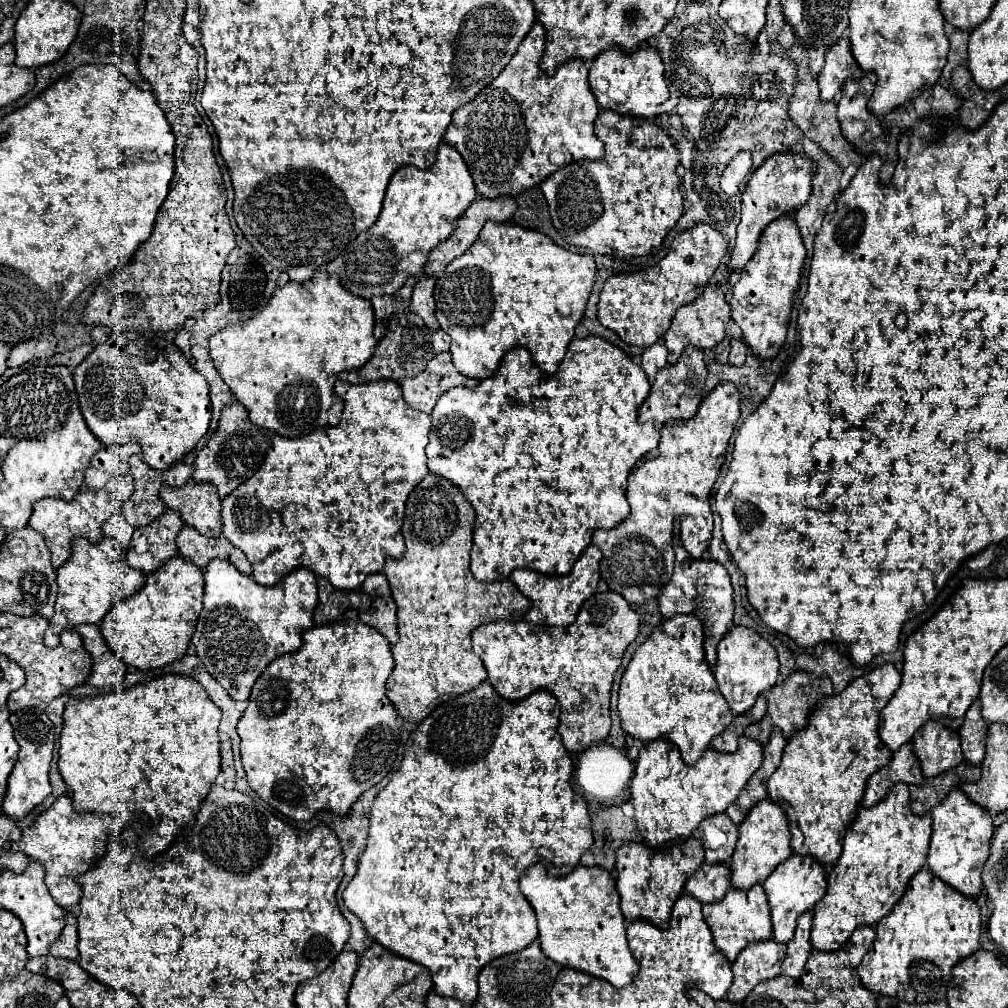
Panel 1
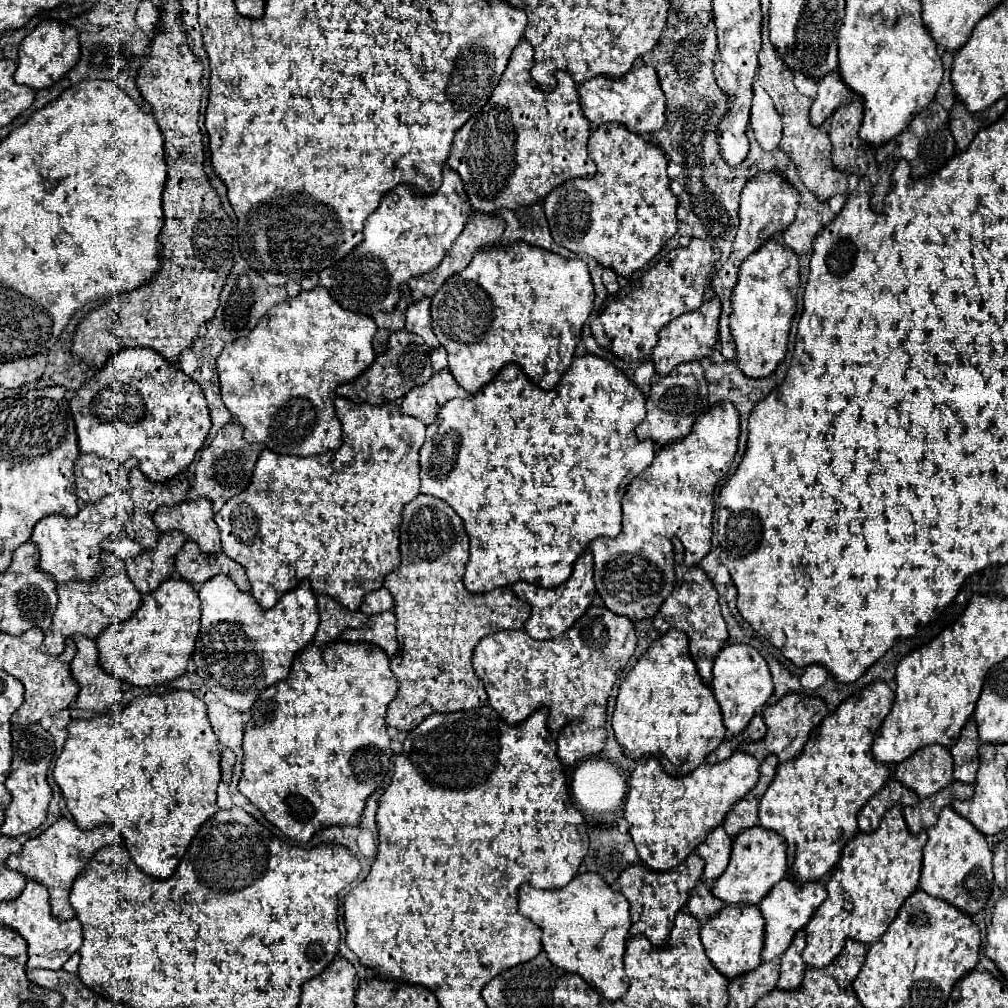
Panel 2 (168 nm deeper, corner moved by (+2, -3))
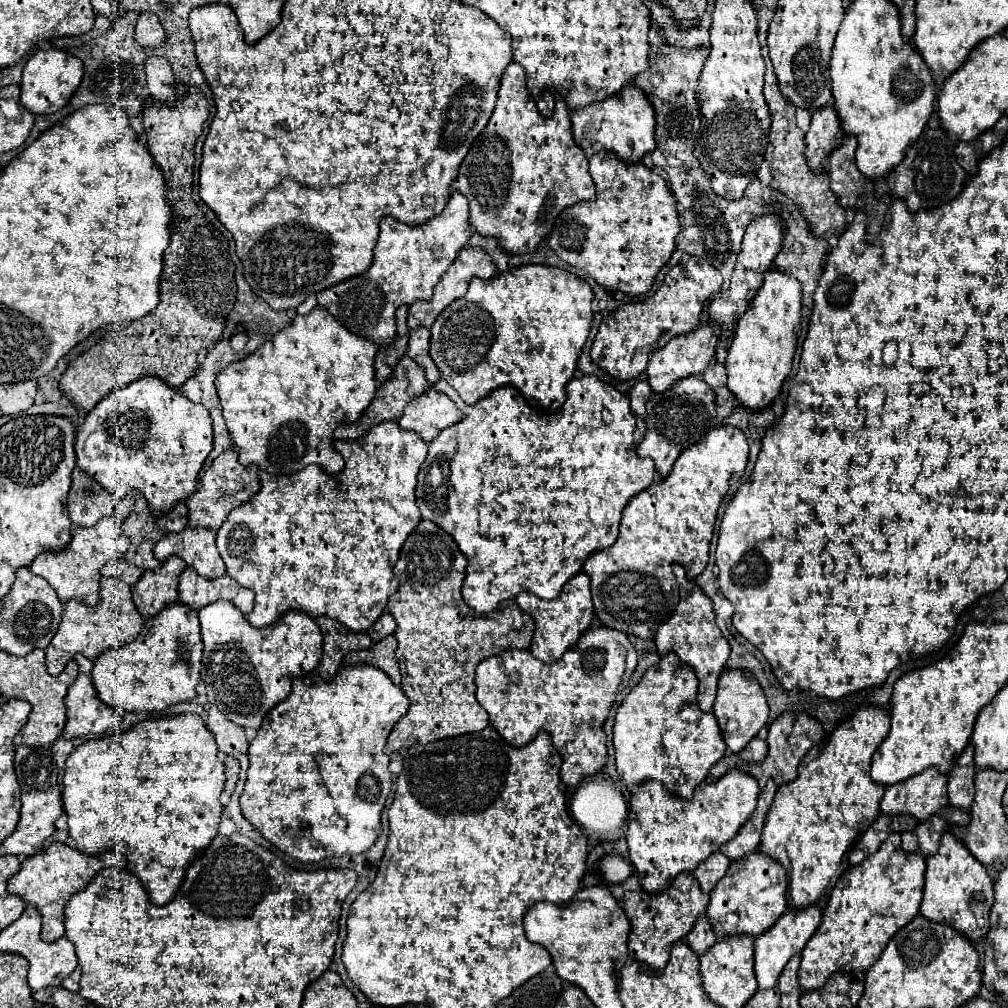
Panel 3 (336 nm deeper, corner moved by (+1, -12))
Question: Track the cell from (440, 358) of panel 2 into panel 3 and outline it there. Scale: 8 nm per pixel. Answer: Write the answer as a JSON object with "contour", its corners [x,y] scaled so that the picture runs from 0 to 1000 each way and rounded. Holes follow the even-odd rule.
{"contour":[[[575,373],[575,375],[567,375],[562,383],[562,391],[563,397],[562,401],[554,407],[554,409],[538,409],[538,407],[530,407],[524,403],[524,399],[520,397],[520,393],[508,385],[508,383],[498,383],[494,387],[490,387],[488,391],[484,391],[482,395],[478,395],[472,402],[463,402],[454,393],[453,389],[441,378],[437,376],[430,383],[433,387],[441,390],[449,397],[453,404],[462,411],[462,415],[458,419],[454,419],[452,423],[446,423],[442,427],[438,427],[427,440],[425,440],[425,452],[417,464],[415,470],[415,482],[413,482],[413,500],[419,508],[419,514],[431,518],[433,522],[437,522],[438,526],[442,526],[450,538],[454,540],[456,548],[462,552],[464,556],[464,563],[462,563],[462,573],[458,579],[458,593],[460,597],[472,607],[472,609],[482,609],[488,607],[498,595],[506,595],[512,593],[516,587],[526,587],[532,589],[534,593],[554,593],[558,587],[558,581],[569,573],[573,567],[577,567],[577,562],[581,558],[581,554],[593,546],[601,546],[603,542],[607,542],[613,534],[613,520],[615,520],[615,512],[619,502],[637,486],[645,484],[649,480],[649,458],[645,458],[643,454],[635,454],[631,452],[631,442],[637,438],[639,429],[641,429],[641,421],[637,415],[629,413],[629,409],[625,407],[625,397],[615,391],[613,387],[609,387],[605,381],[593,377],[591,373]]]}

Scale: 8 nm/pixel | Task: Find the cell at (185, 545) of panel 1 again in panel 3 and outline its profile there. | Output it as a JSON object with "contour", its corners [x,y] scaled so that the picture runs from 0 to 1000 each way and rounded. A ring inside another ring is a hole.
{"contour":[[[185,563],[179,571],[177,595],[194,607],[214,595],[224,595],[230,597],[240,609],[248,609],[252,601],[252,587],[232,577],[232,573],[226,569],[206,575],[200,573],[192,563]]]}

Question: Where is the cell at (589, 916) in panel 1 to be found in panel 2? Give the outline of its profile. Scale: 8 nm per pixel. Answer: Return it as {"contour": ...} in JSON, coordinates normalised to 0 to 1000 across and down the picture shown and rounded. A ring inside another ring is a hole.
{"contour":[[[578,866],[570,868],[564,878],[557,882],[533,882],[527,876],[519,876],[515,880],[515,904],[525,910],[531,918],[537,920],[539,924],[539,941],[549,953],[549,957],[576,967],[596,989],[600,991],[614,991],[622,985],[624,979],[624,969],[620,967],[620,957],[618,957],[618,947],[620,947],[620,934],[624,928],[626,920],[626,910],[624,910],[624,896],[620,890],[606,882],[602,874],[592,868],[592,866]]]}

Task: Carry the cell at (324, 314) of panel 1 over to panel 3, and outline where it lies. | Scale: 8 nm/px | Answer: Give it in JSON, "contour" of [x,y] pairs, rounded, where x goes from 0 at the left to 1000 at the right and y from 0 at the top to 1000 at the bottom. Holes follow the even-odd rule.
{"contour":[[[313,304],[252,351],[224,363],[214,373],[214,389],[240,462],[254,460],[270,472],[282,472],[315,460],[327,472],[337,470],[341,454],[331,446],[329,433],[335,423],[353,419],[371,397],[373,349],[369,337],[351,333]]]}

